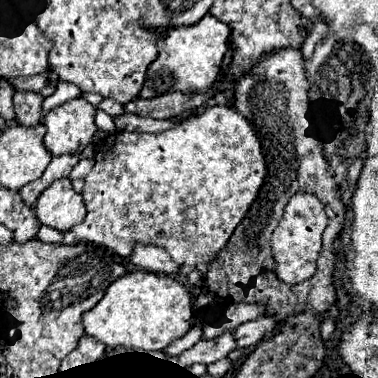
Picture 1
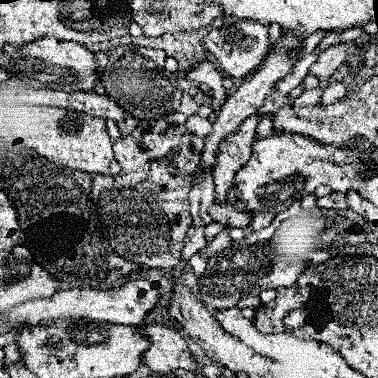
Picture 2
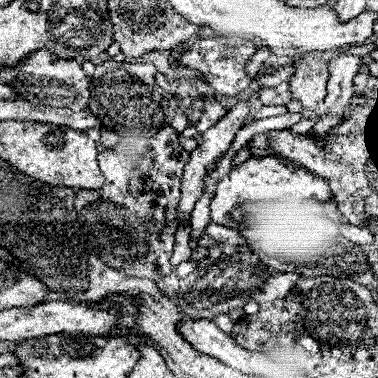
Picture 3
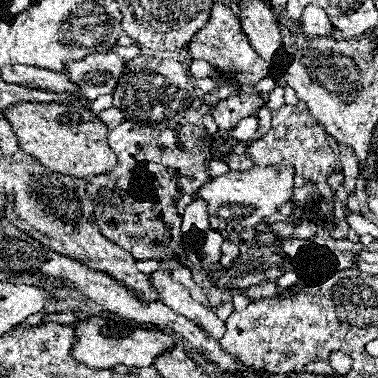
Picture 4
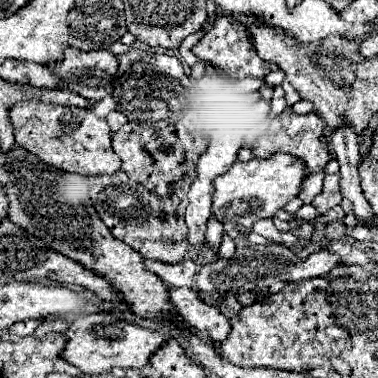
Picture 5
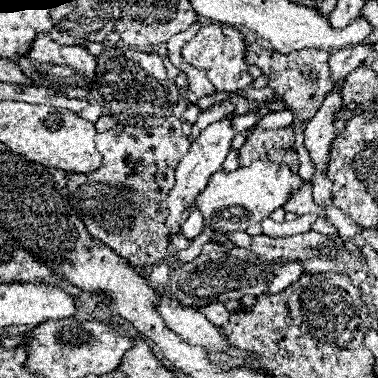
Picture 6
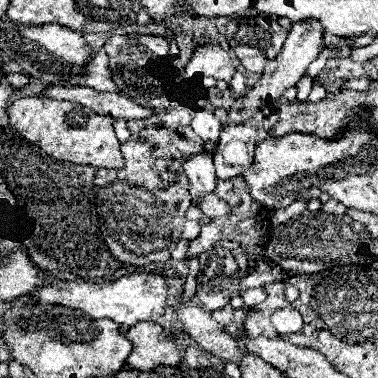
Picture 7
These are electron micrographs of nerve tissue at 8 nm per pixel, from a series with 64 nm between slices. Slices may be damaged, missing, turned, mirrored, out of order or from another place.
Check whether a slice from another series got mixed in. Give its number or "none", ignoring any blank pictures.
1

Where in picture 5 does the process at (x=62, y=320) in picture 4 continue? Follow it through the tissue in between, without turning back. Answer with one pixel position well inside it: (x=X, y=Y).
(x=50, y=326)

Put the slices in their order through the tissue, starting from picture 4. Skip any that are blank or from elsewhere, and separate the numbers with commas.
4, 5, 6, 3, 2, 7

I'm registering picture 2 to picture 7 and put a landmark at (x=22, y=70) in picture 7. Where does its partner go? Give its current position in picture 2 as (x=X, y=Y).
(x=14, y=78)

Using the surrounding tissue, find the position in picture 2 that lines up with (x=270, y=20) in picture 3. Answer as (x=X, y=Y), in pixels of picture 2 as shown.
(x=277, y=6)

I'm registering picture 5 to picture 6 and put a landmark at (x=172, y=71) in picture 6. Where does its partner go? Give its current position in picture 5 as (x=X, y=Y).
(x=189, y=67)

